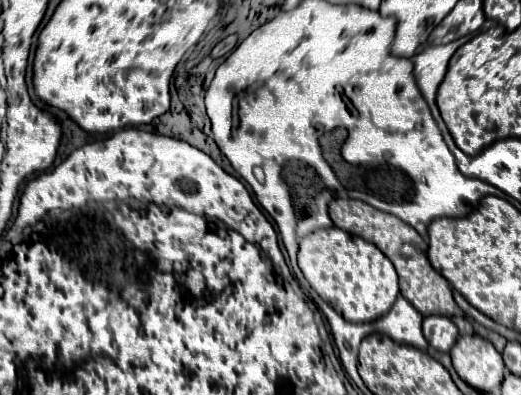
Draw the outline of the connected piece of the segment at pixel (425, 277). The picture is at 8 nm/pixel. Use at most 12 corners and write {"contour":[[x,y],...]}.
{"contour":[[335,197],[335,227],[389,257],[401,295],[423,317],[463,315],[427,259],[395,215]]}

